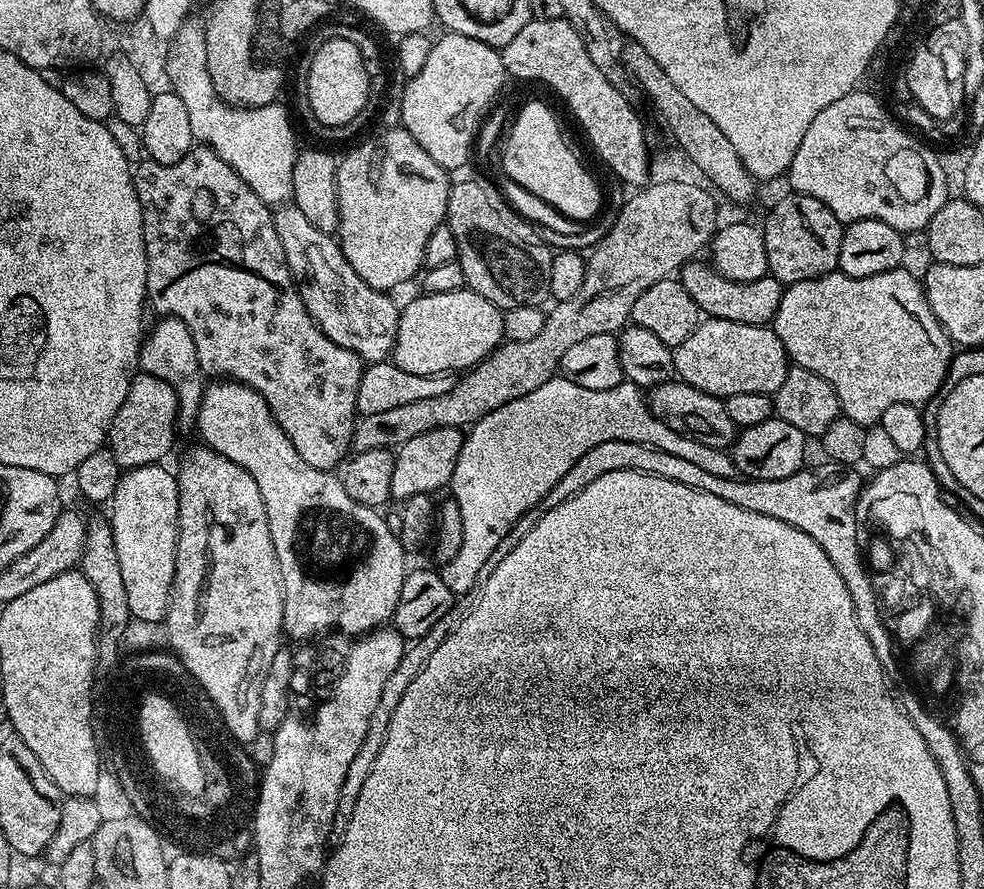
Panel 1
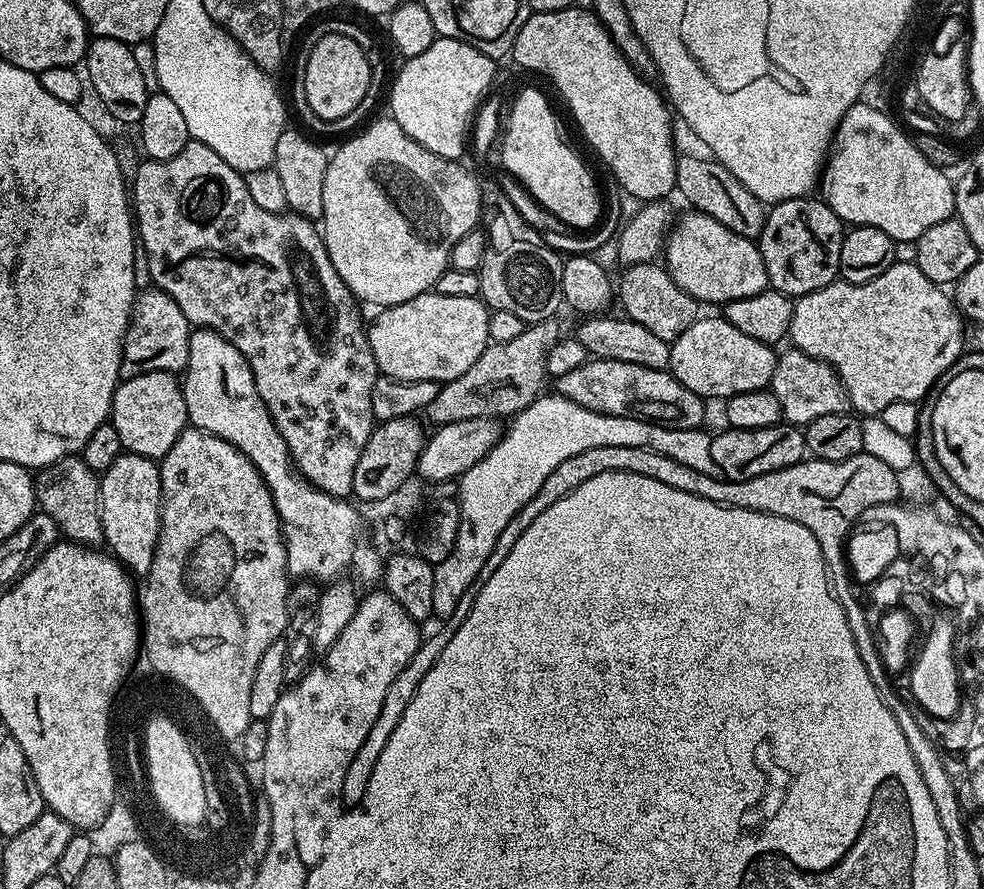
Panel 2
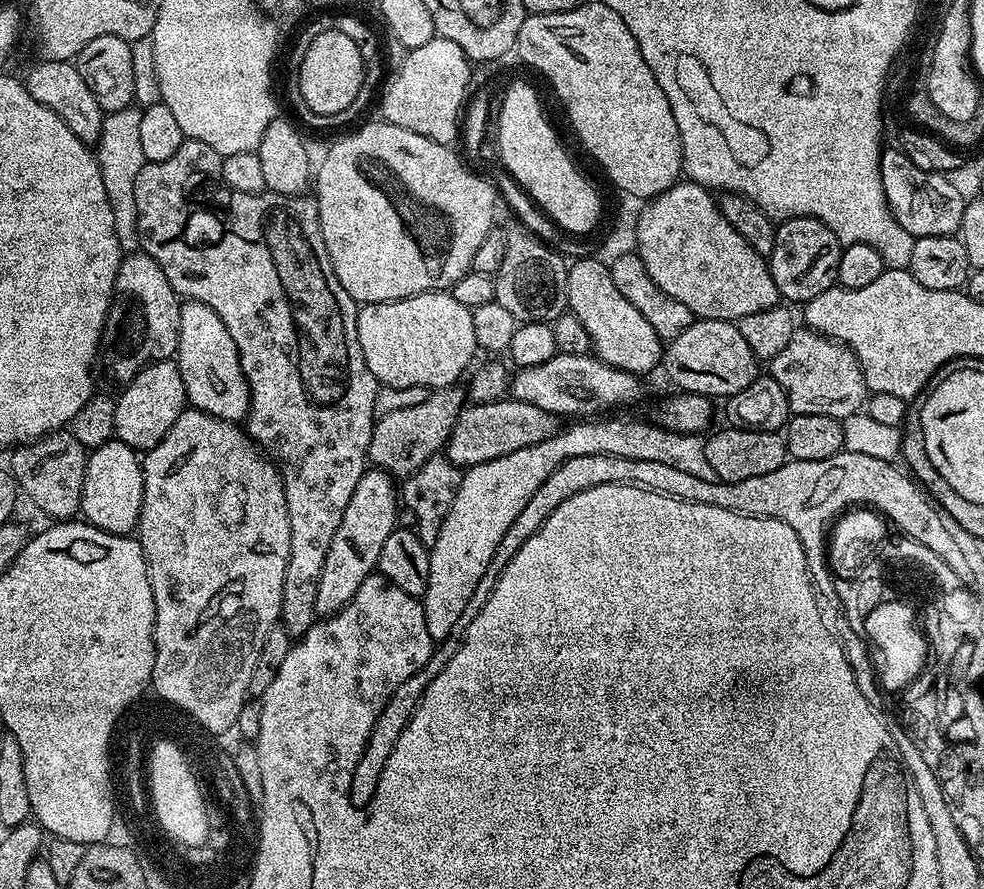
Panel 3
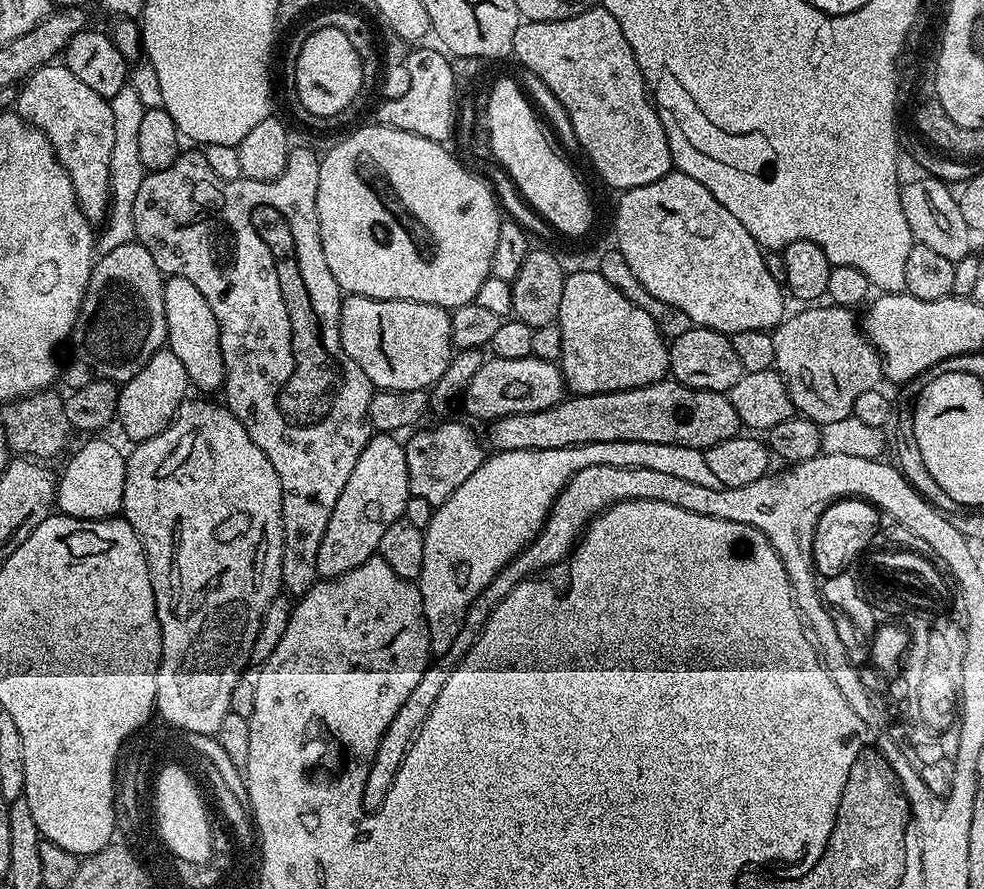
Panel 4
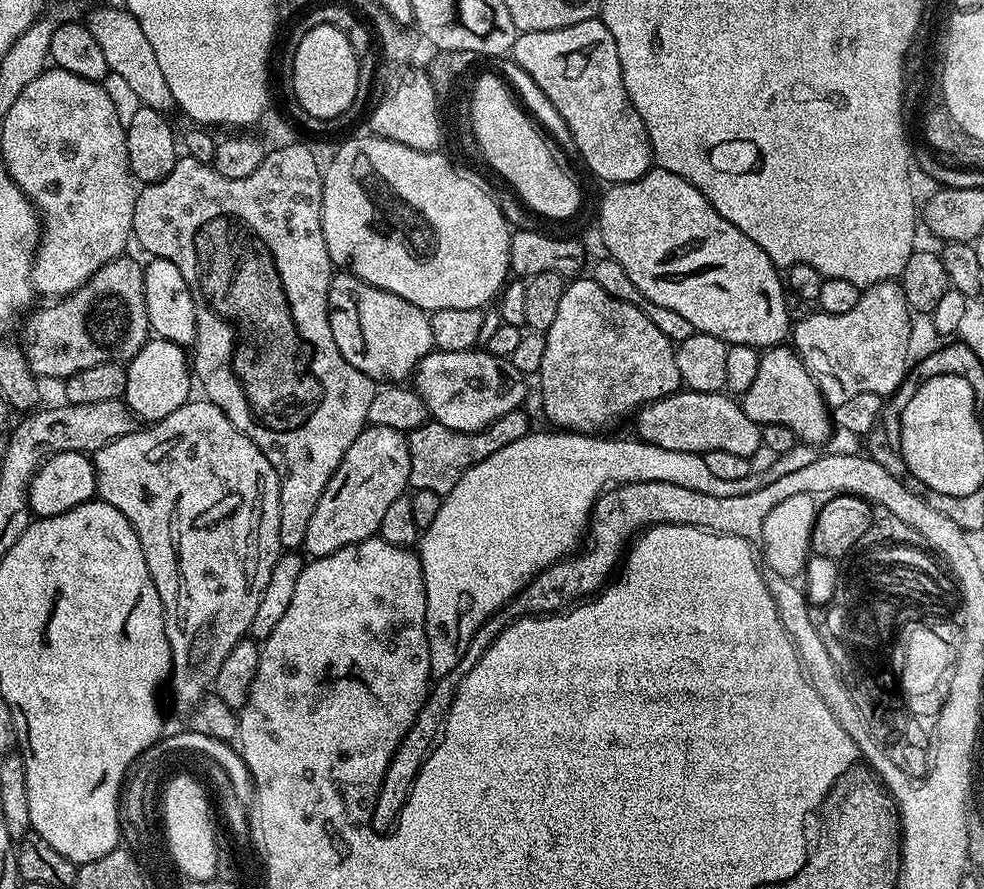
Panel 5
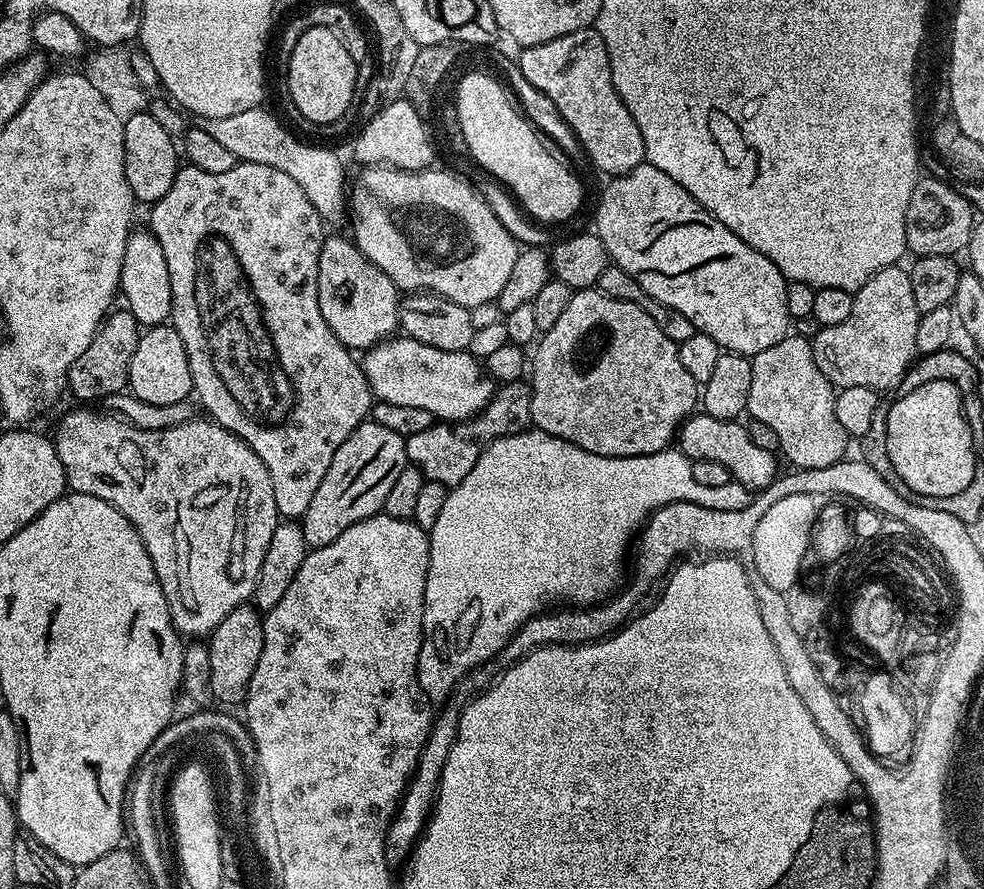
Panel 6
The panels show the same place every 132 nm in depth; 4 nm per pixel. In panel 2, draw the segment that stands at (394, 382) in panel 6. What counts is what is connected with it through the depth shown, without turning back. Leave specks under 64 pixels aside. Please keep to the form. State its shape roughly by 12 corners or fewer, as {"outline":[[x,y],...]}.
{"outline":[[589,358],[555,377],[598,414],[678,430],[703,425],[705,397],[667,370]]}

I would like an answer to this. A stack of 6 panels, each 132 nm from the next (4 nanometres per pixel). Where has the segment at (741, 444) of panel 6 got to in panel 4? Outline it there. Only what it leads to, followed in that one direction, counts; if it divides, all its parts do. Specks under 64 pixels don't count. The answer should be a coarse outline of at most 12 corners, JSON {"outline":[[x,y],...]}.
{"outline":[[665,378],[491,421],[496,452],[594,442],[703,450],[742,425]]}

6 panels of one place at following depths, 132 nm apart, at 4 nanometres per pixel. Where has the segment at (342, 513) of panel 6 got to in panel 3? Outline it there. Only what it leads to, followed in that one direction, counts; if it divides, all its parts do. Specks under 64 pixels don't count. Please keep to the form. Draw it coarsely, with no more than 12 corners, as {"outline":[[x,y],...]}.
{"outline":[[372,466],[338,522],[318,578],[333,616],[377,571],[398,527],[398,488]]}

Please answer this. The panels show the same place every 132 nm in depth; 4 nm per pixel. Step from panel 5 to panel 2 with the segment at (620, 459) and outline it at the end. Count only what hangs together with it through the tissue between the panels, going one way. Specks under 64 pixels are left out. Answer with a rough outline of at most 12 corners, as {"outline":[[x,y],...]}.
{"outline":[[537,396],[459,477],[433,617],[460,612],[506,522],[594,446],[720,476],[712,436]]}

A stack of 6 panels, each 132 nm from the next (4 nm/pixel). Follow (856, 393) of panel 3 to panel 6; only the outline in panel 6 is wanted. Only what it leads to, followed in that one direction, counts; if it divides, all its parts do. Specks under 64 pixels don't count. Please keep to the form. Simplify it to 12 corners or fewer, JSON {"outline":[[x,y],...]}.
{"outline":[[903,267],[878,270],[849,316],[812,338],[837,389],[895,389],[922,313]]}

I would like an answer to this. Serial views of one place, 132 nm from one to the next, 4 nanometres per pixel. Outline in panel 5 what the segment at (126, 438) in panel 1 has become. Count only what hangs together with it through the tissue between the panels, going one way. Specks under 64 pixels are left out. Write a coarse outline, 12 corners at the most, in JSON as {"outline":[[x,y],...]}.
{"outline":[[150,338],[127,361],[122,399],[137,421],[193,395],[185,349]]}

